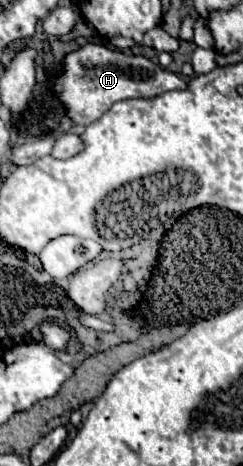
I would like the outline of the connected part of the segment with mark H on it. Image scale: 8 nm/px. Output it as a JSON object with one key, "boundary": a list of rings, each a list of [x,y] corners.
{"boundary":[[[93,44],[79,48],[77,52],[71,52],[63,60],[65,72],[55,78],[51,84],[55,96],[67,106],[67,116],[83,126],[93,124],[97,118],[101,118],[115,102],[125,98],[137,98],[137,96],[153,96],[167,90],[185,90],[187,84],[177,74],[153,64],[145,56],[125,56],[119,50],[111,50],[105,44]]]}

